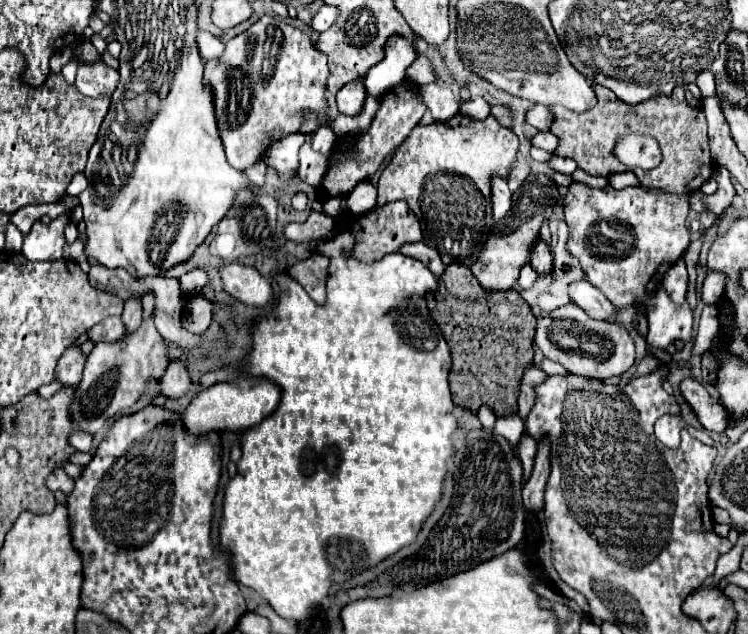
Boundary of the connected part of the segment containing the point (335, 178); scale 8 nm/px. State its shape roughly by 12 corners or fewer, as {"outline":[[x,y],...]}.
{"outline":[[407,78],[385,93],[353,158],[333,154],[321,188],[349,194],[419,124],[425,106]]}

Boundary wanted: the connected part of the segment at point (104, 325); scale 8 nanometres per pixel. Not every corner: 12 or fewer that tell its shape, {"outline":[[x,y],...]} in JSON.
{"outline":[[107,316],[89,330],[93,342],[115,342],[125,334],[121,316]]}

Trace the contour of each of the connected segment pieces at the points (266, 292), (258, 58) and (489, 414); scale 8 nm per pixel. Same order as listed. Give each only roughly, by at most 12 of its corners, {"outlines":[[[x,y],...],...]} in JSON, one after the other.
{"outlines":[[[219,266],[223,288],[247,306],[269,306],[273,290],[255,268]],[[263,16],[205,80],[227,160],[247,170],[329,124],[329,60],[311,32]],[[487,405],[479,409],[478,415],[483,427],[492,431],[497,420]]]}

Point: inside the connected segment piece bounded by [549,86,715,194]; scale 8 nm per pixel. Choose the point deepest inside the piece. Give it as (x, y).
(681, 129)

